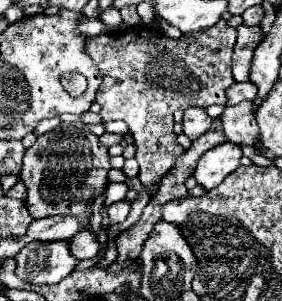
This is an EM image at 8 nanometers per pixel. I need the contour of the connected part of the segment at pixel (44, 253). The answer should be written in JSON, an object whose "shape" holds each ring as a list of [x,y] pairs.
{"shape":[[[51,241],[51,243],[29,243],[25,245],[17,259],[17,277],[33,285],[55,285],[67,273],[77,267],[77,259],[71,257],[69,241]]]}

